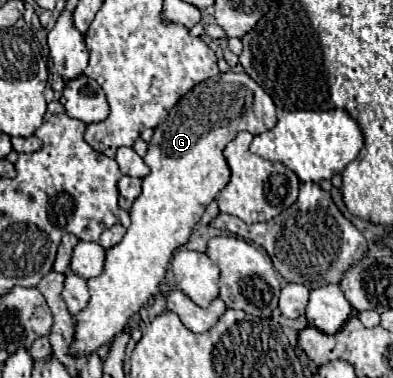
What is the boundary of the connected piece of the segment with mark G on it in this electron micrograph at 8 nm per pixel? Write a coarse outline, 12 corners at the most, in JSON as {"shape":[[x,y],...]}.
{"shape":[[246,73],[192,87],[154,129],[124,239],[70,351],[110,343],[228,185],[224,147],[276,125]]}

